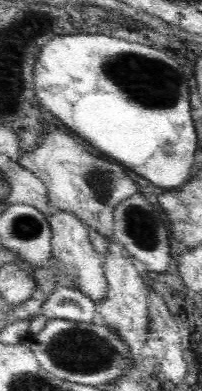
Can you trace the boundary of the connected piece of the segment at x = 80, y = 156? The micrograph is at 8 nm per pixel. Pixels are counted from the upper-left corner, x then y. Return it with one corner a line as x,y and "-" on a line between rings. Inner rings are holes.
46,122
40,146
34,152
22,153
16,161
46,185
46,203
56,209
69,210
88,227
93,226
102,236
110,238
114,232
116,205
134,196
138,188
122,166
92,154
84,144
74,142
74,137
72,133
62,132
60,126

